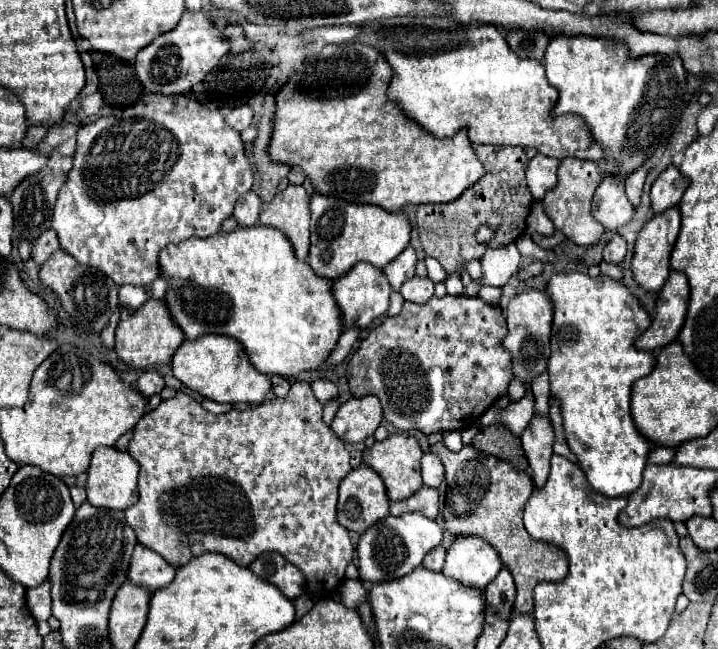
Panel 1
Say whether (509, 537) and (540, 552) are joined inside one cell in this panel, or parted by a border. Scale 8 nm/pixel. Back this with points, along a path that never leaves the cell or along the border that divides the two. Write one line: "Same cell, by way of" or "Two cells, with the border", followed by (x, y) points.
Same cell, by way of (523, 551)

